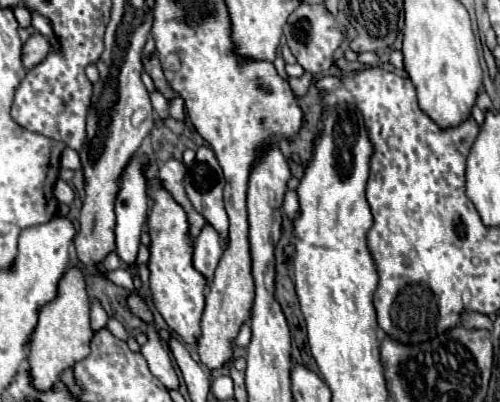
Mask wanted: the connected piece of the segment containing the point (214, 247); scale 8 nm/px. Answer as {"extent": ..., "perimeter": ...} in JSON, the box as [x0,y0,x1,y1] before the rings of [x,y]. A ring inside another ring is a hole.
{"extent":[194,222,224,280],"perimeter":[[[206,222],[194,244],[194,268],[202,272],[208,280],[212,280],[216,264],[222,256],[222,250],[224,246],[220,240],[220,234],[212,228],[212,224]]]}

